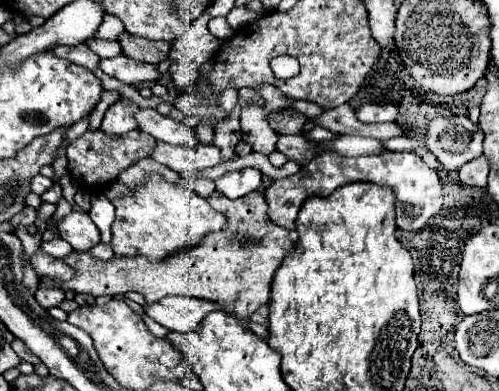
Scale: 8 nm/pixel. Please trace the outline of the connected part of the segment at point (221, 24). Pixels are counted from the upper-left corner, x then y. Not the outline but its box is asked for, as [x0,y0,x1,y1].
[208,17,235,39]

